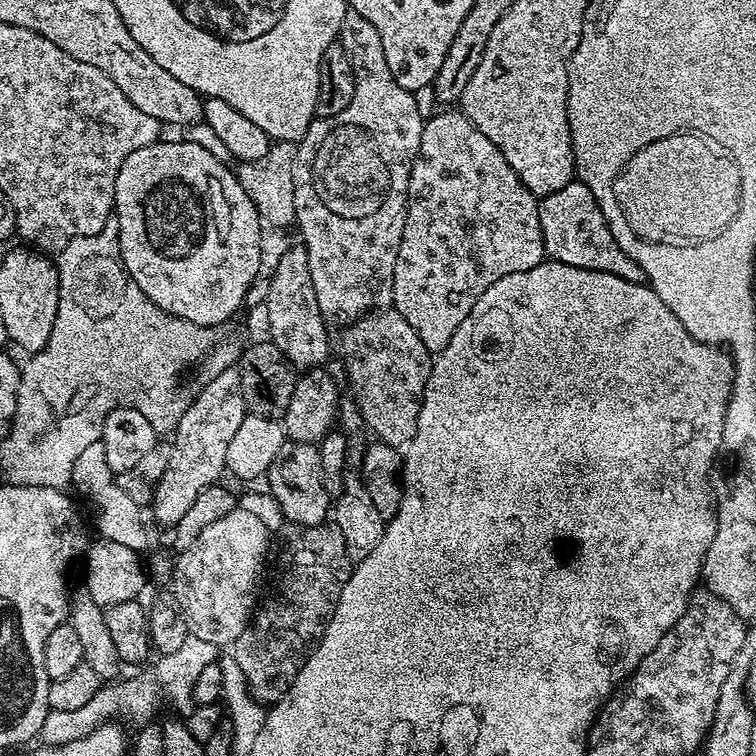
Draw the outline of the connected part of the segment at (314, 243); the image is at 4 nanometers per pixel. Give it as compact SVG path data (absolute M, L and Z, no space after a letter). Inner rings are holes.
M349 10L344 16L340 27L338 42L345 50L350 66L353 68L354 96L350 106L336 117L313 119L306 134L298 142L296 149L296 169L294 170L294 206L296 207L296 224L300 228L299 239L308 250L310 258L310 278L314 282L314 294L318 298L318 310L324 316L329 325L344 324L352 326L359 321L360 317L367 316L377 310L384 310L391 305L392 287L394 286L394 266L398 258L398 250L402 242L402 230L408 213L408 183L410 182L410 170L412 163L416 161L418 146L422 138L425 117L418 114L416 97L407 92L398 82L394 82L394 74L390 74L390 66L386 66L386 50L382 50L382 38L378 38L378 30L362 18L362 14Z

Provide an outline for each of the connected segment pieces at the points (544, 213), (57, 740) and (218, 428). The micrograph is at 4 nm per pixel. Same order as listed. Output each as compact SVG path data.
M579 182L562 186L554 194L539 201L542 242L547 259L560 260L563 264L579 268L593 268L626 278L635 284L644 280L644 271L614 242L596 199L588 187Z
M124 680L108 682L100 687L98 694L78 710L50 710L46 722L42 722L39 739L48 746L62 746L78 742L103 724L115 721L116 716L125 716L135 726L143 726L153 719L160 704L160 688L152 680Z
M236 366L222 369L213 380L206 381L204 389L193 400L190 400L176 427L174 433L176 441L171 441L170 444L174 453L174 463L171 468L166 470L166 474L162 474L150 505L152 516L158 523L165 524L168 530L175 529L176 524L182 522L183 516L190 511L190 505L198 499L198 494L202 494L202 490L206 490L212 484L217 483L221 479L220 475L225 475L227 451L245 415L246 409L244 407L244 399L242 398L240 370Z

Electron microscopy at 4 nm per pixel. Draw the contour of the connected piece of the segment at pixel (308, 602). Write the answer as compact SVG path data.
M334 522L318 526L285 523L280 532L280 573L276 592L259 601L246 630L230 645L230 654L259 704L277 704L324 637L338 598L354 567L346 554L346 538Z

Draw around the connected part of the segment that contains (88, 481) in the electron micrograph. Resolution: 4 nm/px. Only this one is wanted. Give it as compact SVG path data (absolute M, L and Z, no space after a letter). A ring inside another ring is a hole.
M100 440L94 442L94 446L82 450L82 455L74 461L71 487L77 488L92 503L92 508L96 511L96 528L100 531L97 533L103 539L118 541L120 545L136 552L144 550L148 544L148 528L140 524L141 509L122 491L122 486L118 486L116 473L106 463L106 450Z

